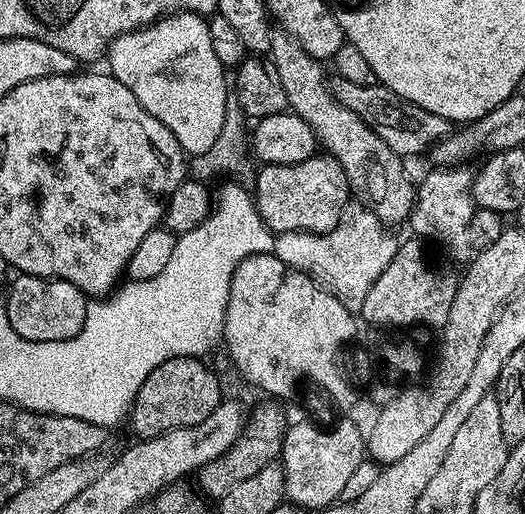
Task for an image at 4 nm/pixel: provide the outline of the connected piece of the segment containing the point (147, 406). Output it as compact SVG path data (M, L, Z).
M195 357L167 359L167 363L159 363L159 367L143 379L143 387L139 387L127 418L127 425L138 433L138 438L158 437L172 429L190 429L203 423L203 419L221 405L221 385L205 370L203 362Z

